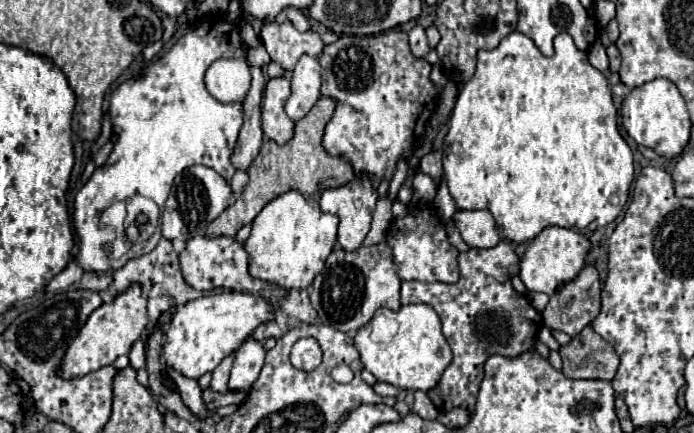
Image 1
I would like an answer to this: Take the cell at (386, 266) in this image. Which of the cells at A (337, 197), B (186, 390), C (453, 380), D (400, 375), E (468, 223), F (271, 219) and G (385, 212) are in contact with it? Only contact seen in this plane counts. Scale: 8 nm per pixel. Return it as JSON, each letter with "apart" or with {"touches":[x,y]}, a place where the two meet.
{"A":{"touches":[352,250]},"B":"apart","C":{"touches":[400,293]},"D":{"touches":[389,308]},"E":"apart","F":{"touches":[323,267]},"G":{"touches":[373,244]}}

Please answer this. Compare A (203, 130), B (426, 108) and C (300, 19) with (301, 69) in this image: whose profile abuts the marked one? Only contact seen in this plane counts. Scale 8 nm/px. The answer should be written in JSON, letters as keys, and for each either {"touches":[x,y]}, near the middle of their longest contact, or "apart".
{"A":"apart","B":{"touches":[320,76]},"C":"apart"}

